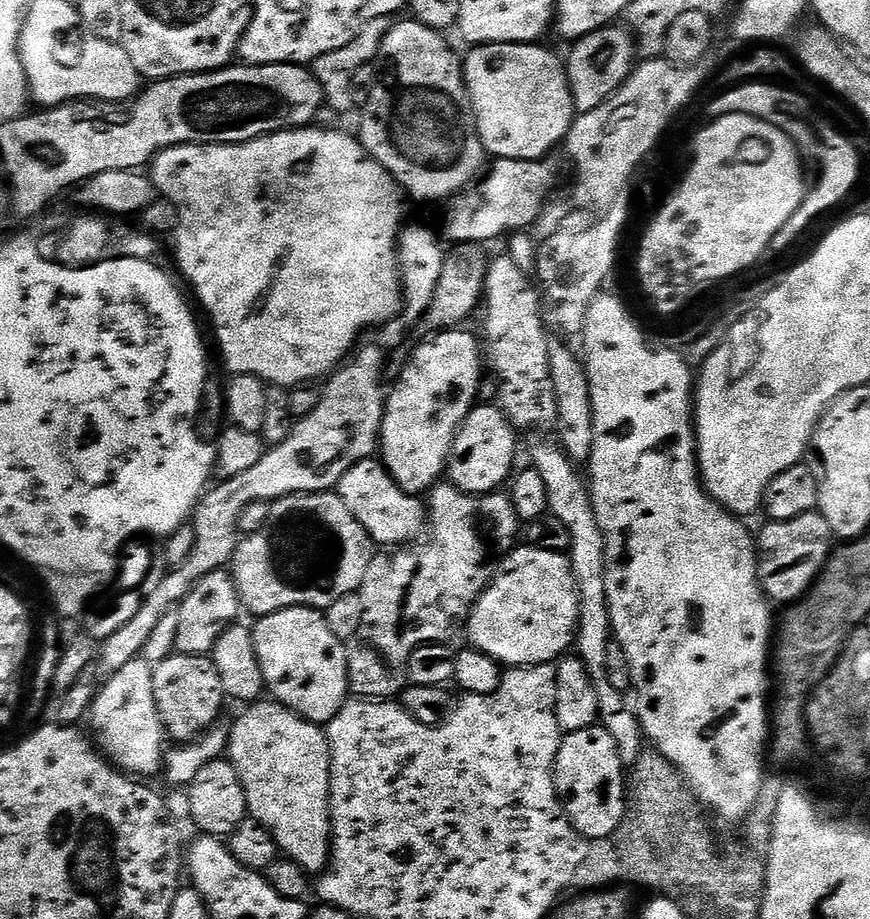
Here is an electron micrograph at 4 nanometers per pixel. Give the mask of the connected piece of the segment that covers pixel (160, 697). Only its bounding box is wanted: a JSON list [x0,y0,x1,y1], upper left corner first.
[152,654,226,742]

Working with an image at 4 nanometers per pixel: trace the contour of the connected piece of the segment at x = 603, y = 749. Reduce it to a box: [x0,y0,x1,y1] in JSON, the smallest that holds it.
[552,726,626,842]

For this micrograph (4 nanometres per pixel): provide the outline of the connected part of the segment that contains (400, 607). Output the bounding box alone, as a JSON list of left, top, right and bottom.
[347,482,522,702]

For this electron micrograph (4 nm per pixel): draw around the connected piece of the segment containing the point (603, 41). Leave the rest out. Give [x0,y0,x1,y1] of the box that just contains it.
[566,26,638,113]

